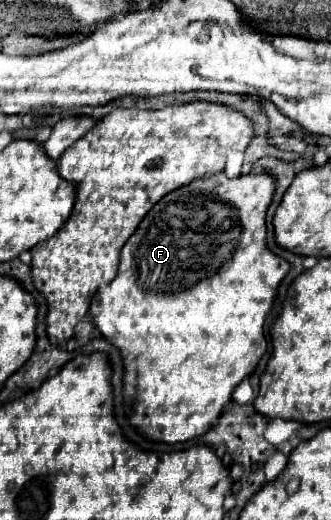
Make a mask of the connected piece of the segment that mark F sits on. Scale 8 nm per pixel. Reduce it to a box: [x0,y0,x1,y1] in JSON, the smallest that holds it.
[89,172,289,444]

